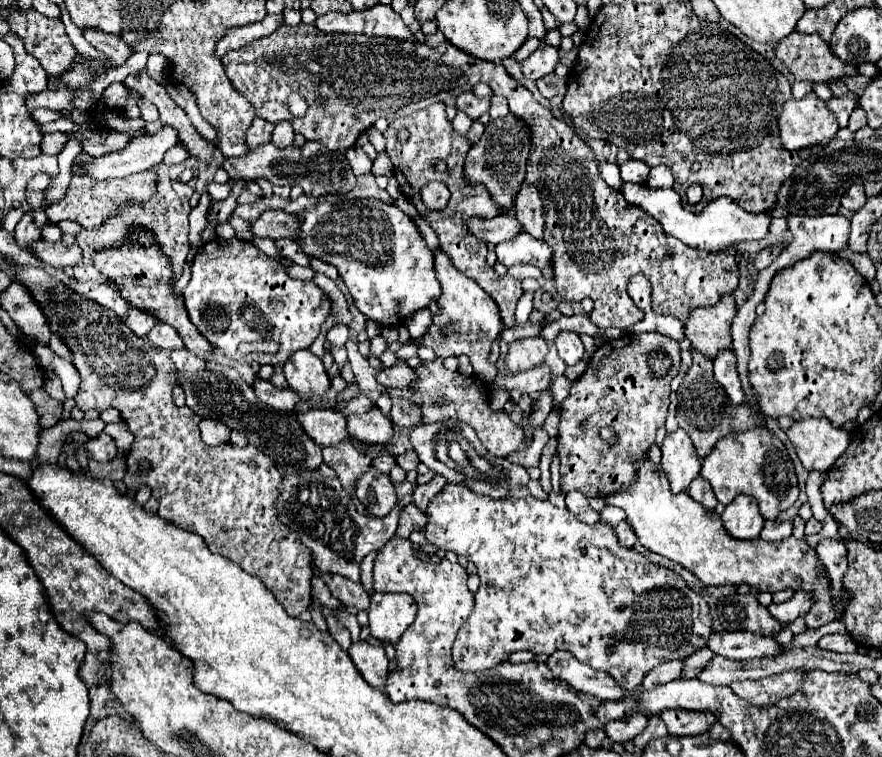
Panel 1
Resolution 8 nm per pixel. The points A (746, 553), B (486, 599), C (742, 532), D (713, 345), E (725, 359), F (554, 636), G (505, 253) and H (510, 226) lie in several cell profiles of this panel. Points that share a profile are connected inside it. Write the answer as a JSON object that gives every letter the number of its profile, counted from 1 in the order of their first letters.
{"A":1,"B":2,"C":3,"D":4,"E":5,"F":2,"G":6,"H":7}

